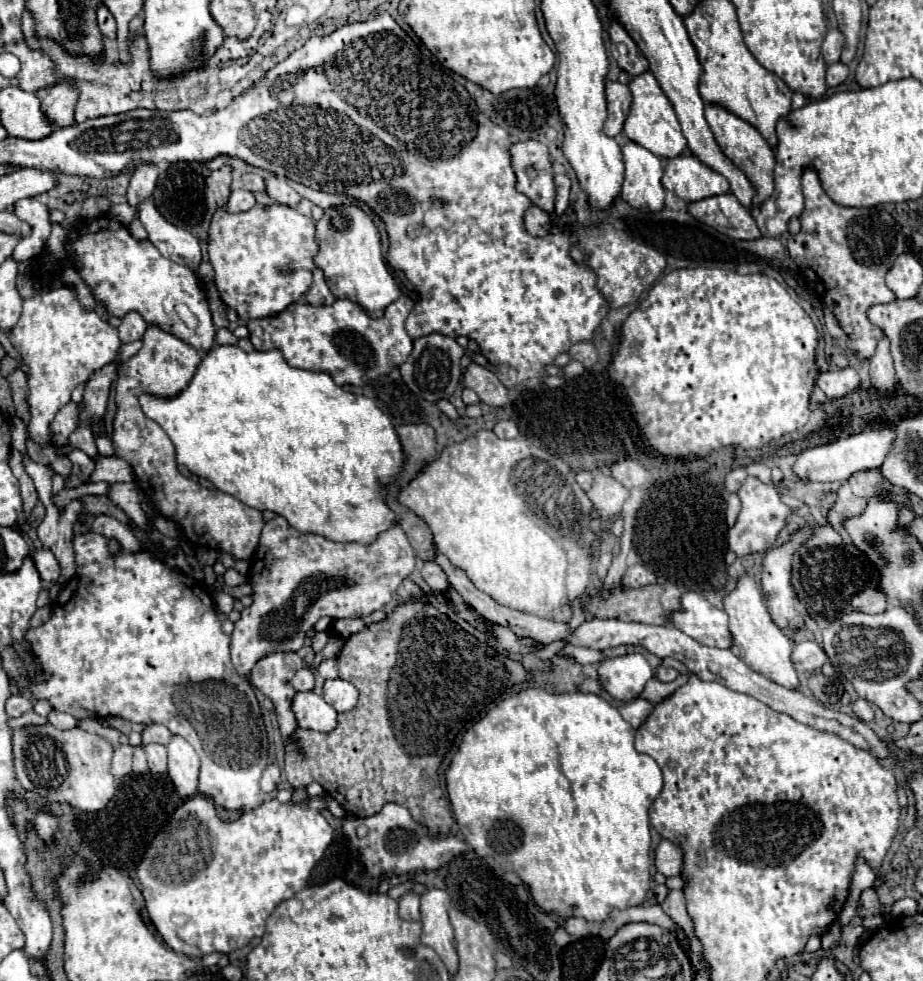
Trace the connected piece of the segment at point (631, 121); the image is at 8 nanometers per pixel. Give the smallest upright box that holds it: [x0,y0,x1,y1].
[623,72,687,158]

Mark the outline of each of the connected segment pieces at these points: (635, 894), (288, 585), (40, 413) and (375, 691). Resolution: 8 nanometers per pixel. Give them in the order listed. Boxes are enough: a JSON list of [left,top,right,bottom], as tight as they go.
[[445,688,663,922],[231,516,415,676],[9,288,121,444],[283,602,527,834]]

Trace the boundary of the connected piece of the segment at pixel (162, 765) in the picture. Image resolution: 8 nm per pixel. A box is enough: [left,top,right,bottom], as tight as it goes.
[143,744,167,772]

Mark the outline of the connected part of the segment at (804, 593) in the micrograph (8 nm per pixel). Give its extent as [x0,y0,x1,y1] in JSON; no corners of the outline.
[793,526,887,620]

